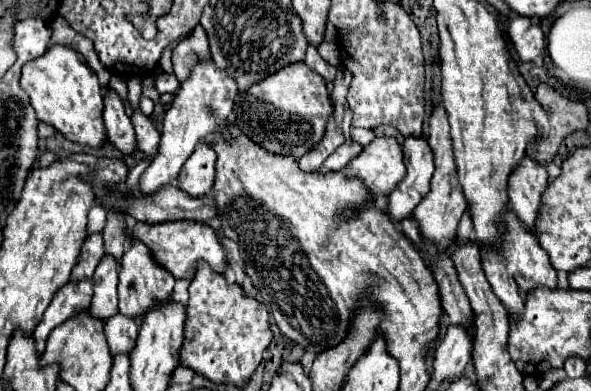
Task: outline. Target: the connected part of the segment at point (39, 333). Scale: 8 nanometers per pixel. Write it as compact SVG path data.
M82 280L82 284L66 284L56 292L52 298L52 304L44 312L42 322L34 330L34 340L36 340L36 354L40 356L44 352L46 340L50 332L70 320L74 314L80 314L80 310L88 310L88 304L92 300L92 280Z

